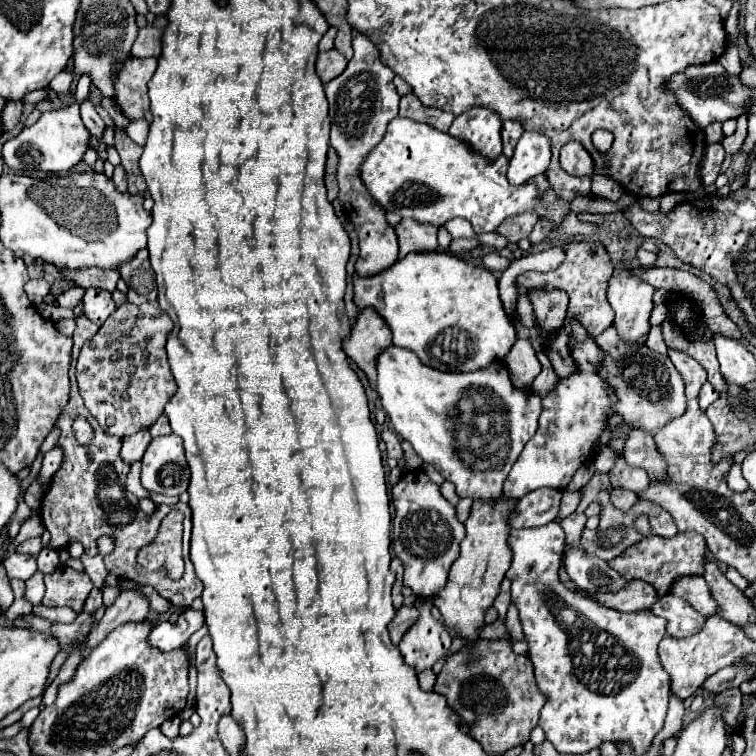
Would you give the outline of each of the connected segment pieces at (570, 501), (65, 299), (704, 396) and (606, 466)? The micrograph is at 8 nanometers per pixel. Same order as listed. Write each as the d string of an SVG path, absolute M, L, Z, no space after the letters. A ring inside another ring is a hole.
M563 490L563 500L561 500L561 510L559 510L559 518L563 518L563 516L569 516L569 514L573 514L575 510L577 510L577 506L579 506L579 500L581 500L581 490L577 490L577 492L569 492L569 490Z
M77 286L67 288L67 290L63 290L63 292L57 296L57 304L63 306L63 308L75 308L75 306L81 302L83 294L85 294L83 288L77 288Z
M706 381L701 387L699 394L699 406L705 411L708 406L714 403L719 398L719 393L714 389L714 387Z
M605 448L605 450L595 458L595 468L597 468L597 472L599 472L599 474L609 474L609 470L613 468L613 464L615 464L617 458L619 458L619 456L615 456L615 454L611 452L611 448Z

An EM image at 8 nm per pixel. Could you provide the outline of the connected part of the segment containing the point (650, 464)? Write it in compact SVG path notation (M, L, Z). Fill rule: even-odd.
M631 430L625 442L625 460L633 466L641 466L649 472L649 476L659 476L663 472L663 458L655 452L653 436L643 430Z

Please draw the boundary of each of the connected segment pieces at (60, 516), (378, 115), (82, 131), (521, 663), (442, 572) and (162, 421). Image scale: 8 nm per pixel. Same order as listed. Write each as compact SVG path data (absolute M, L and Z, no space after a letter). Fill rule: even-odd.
M85 314L77 316L75 322L77 322L77 328L75 328L75 334L73 334L75 346L73 346L73 360L71 360L71 370L69 370L71 392L69 392L69 402L63 408L63 412L61 412L57 424L55 424L61 430L57 446L63 450L63 462L61 462L61 468L53 474L49 490L43 496L43 504L39 508L43 526L51 534L51 548L61 548L61 546L69 544L71 540L79 540L89 556L97 556L99 554L97 538L113 536L115 538L115 550L103 558L103 562L107 566L107 572L111 572L115 576L121 576L121 578L127 578L127 580L151 584L151 586L155 586L155 590L163 598L167 598L175 606L191 606L191 602L195 598L199 598L201 590L203 590L203 584L195 576L193 568L191 568L191 572L185 572L185 582L153 580L155 576L151 572L147 572L141 566L137 568L137 552L143 546L153 542L153 538L157 536L161 520L165 518L165 514L169 514L173 510L173 506L157 506L155 514L151 518L147 518L139 510L139 498L135 498L133 494L129 494L125 490L125 476L129 472L129 464L125 464L119 456L121 440L117 436L107 436L97 426L95 418L91 414L87 414L87 408L83 404L83 398L77 392L77 382L75 382L75 362L77 362L79 350L85 344L85 340L89 340L99 330L99 326L93 324ZM77 416L83 416L95 432L93 440L89 444L79 444L73 436L71 426L73 426L73 420Z
M355 34L353 38L353 58L347 64L345 72L335 80L325 84L325 94L329 100L329 116L331 116L331 146L339 156L337 166L337 182L339 182L339 200L347 210L357 236L361 254L357 258L355 270L359 274L379 274L395 264L399 248L397 248L397 234L393 226L385 220L385 210L367 196L363 182L359 180L359 164L365 160L367 152L375 148L385 132L387 124L399 112L399 94L393 86L393 72L381 62L381 52L369 40L369 36Z
M73 102L63 110L41 114L41 118L33 126L21 130L19 136L5 142L3 162L15 172L27 172L27 170L69 172L83 160L85 150L91 146L89 140L91 140L91 134L83 126L79 116L79 102Z
M481 640L475 656L479 656L475 664L463 664L463 652L451 654L433 690L443 694L447 704L465 718L463 722L471 726L471 736L487 754L507 752L513 746L525 744L547 700L537 688L529 656L517 656L507 640Z
M409 470L401 476L401 480L393 486L393 506L395 506L395 518L393 518L393 552L403 562L405 578L403 586L411 588L415 596L433 598L439 588L447 582L447 572L451 564L459 558L459 544L465 536L465 526L455 516L455 506L449 504L441 492L439 486L429 480L429 476L423 470Z
M163 414L151 428L149 428L149 432L151 432L151 436L155 438L155 436L165 436L165 434L171 434L171 428L169 428L169 420L167 420L167 416Z

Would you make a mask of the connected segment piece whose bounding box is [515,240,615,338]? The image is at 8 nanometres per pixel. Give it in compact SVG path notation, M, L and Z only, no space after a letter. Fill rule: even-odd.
M569 242L567 246L563 246L565 250L565 260L563 264L553 270L553 272L523 272L521 276L517 276L515 286L519 294L533 290L563 290L569 294L569 308L567 308L567 318L565 318L565 330L571 336L571 320L577 320L591 338L599 336L605 328L609 328L613 324L613 308L609 306L607 298L605 298L605 288L607 288L607 276L611 276L613 272L613 264L611 258L605 250L605 246L601 242Z

